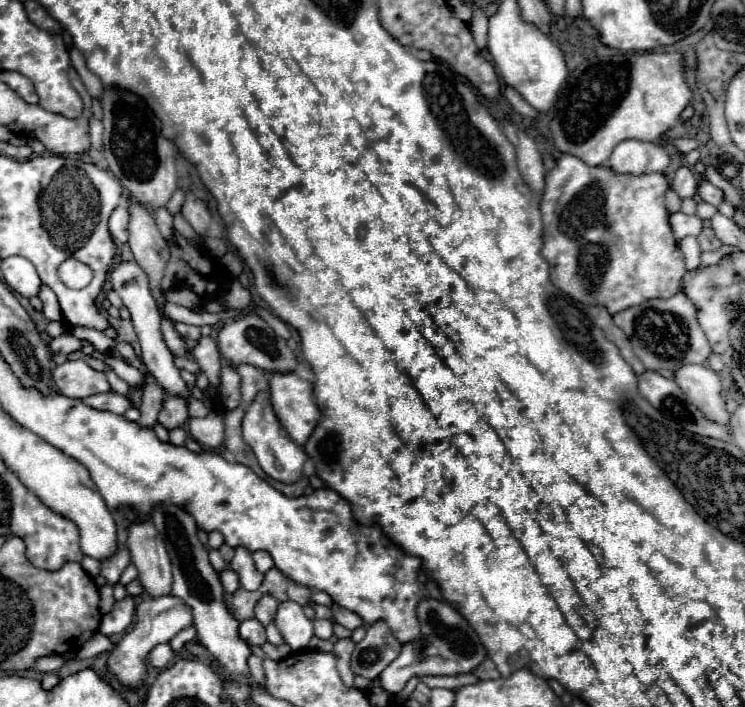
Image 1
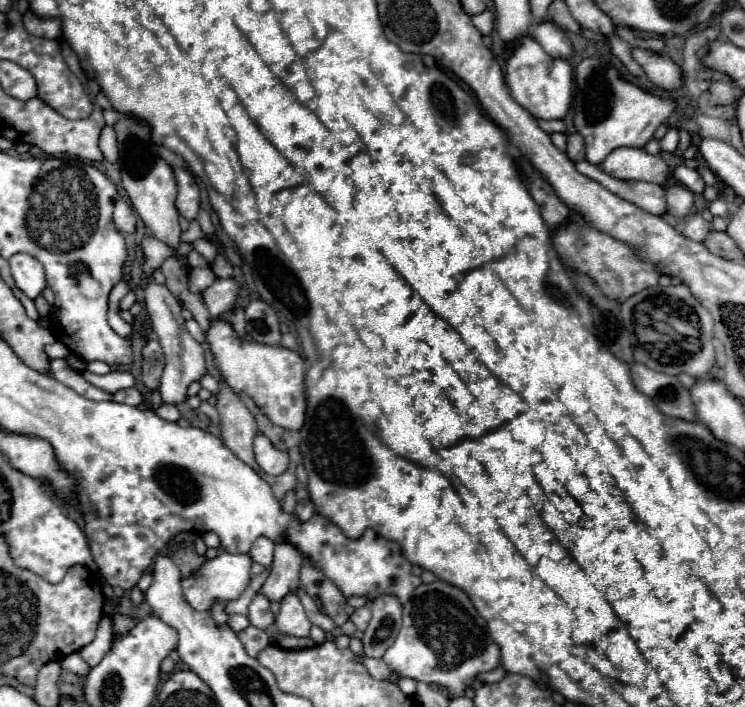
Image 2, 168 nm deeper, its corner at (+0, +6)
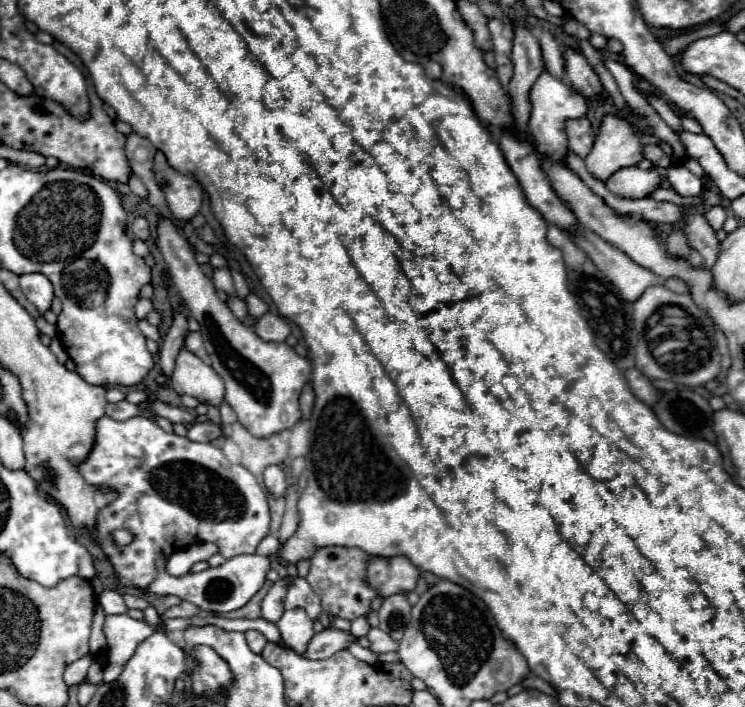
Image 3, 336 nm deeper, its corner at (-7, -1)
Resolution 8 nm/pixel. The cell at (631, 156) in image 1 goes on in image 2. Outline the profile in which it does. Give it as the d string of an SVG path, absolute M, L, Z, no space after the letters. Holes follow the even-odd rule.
M615 148L605 162L601 164L601 170L611 174L613 178L621 180L643 180L643 182L657 182L665 184L669 176L669 166L663 160L663 156L651 156L645 152L645 148Z

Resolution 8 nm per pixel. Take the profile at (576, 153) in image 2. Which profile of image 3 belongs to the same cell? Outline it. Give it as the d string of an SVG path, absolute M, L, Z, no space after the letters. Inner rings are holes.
M586 117L566 121L566 135L568 135L568 147L578 157L586 157L592 151L596 133Z

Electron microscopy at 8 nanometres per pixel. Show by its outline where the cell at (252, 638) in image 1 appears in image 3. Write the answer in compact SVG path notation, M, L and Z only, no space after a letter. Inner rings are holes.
M280 579L270 587L270 591L266 593L266 597L262 601L262 617L266 621L276 623L282 617L286 591L288 591L288 579Z

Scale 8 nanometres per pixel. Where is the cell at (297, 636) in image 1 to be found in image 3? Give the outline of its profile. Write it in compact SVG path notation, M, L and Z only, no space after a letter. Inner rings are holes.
M304 609L284 611L284 615L276 623L276 627L280 631L284 645L288 645L292 651L296 651L300 655L306 651L310 639L314 637L312 619L306 615Z

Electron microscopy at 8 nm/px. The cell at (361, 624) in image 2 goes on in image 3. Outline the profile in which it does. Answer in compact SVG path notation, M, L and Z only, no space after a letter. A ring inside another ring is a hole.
M370 629L370 633L366 637L370 639L370 649L376 651L376 653L388 653L388 651L396 651L398 649L398 641L394 641L382 629Z

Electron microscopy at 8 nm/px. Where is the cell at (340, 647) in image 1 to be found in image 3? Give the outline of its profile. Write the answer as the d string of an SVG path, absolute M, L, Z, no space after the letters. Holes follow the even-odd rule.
M364 615L364 617L358 617L358 619L352 621L352 629L350 629L350 633L352 633L354 637L364 637L364 635L368 633L368 629L370 629L370 625L368 625L366 615Z

